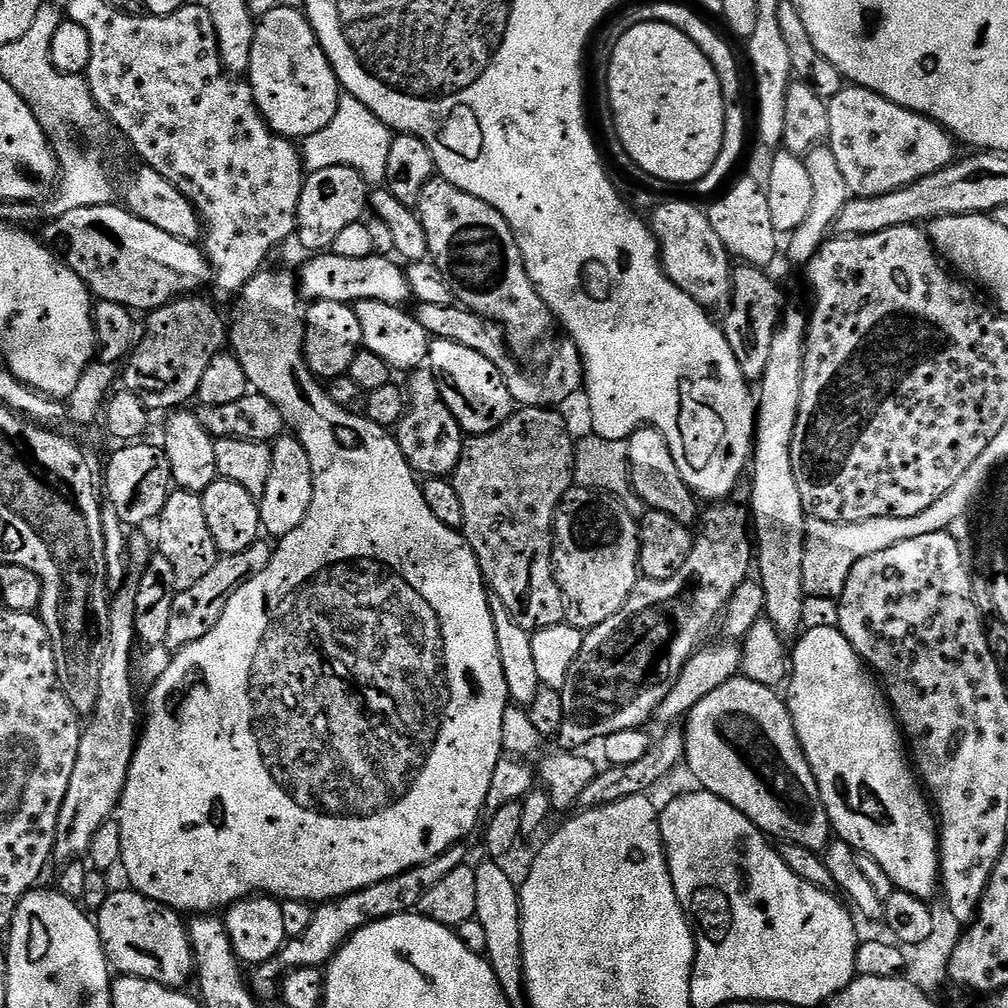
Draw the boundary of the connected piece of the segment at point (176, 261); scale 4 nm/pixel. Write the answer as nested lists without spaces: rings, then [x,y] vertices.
[[[119,203],[70,210],[47,222],[49,224],[42,231],[44,243],[58,250],[64,263],[70,270],[74,270],[74,274],[78,274],[78,278],[82,278],[82,282],[97,301],[118,302],[133,313],[147,314],[166,306],[171,300],[199,293],[199,288],[209,283],[208,259],[195,243],[174,238],[174,234],[158,230],[158,226],[150,226],[150,222],[138,218]]]

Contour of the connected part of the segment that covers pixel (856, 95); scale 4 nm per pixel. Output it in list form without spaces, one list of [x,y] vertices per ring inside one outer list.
[[[845,86],[833,100],[828,101],[828,113],[830,130],[826,144],[834,150],[834,158],[838,161],[842,175],[846,177],[846,186],[853,197],[874,198],[890,194],[926,178],[926,174],[942,170],[957,159],[957,141],[941,124],[934,122],[929,116],[906,110],[865,88]]]

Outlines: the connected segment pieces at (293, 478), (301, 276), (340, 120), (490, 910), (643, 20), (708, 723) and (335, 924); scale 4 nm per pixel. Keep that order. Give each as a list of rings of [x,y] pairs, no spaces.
[[[295,435],[281,436],[271,445],[271,450],[270,482],[266,482],[266,490],[258,503],[263,531],[269,537],[279,538],[302,526],[302,518],[306,518],[306,510],[310,510],[310,502],[314,498],[314,474],[310,466],[310,454],[306,454],[302,442]]]
[[[328,250],[323,254],[313,255],[305,262],[304,269],[298,272],[298,292],[308,302],[321,300],[354,306],[359,300],[373,300],[404,306],[412,300],[412,291],[407,271],[399,266],[401,267],[395,259],[387,256],[338,258],[338,254]]]
[[[341,95],[338,110],[330,126],[322,126],[318,134],[310,134],[302,141],[302,159],[308,172],[326,170],[330,166],[346,166],[358,170],[370,186],[384,184],[386,162],[390,158],[393,133],[358,98]]]
[[[488,862],[492,864],[479,865],[476,868],[476,877],[478,878],[478,906],[476,907],[476,915],[480,918],[489,918],[488,916],[496,916],[496,924],[494,922],[486,923],[486,946],[488,947],[486,959],[490,967],[494,970],[494,974],[498,978],[498,982],[502,986],[502,990],[506,994],[506,998],[513,1006],[523,1005],[526,1000],[526,989],[524,987],[524,959],[522,958],[522,914],[520,913],[520,889],[517,881],[512,881],[502,869],[499,863]]]
[[[640,4],[637,8],[626,8],[627,7],[619,14],[616,14],[621,14],[621,16],[613,15],[611,19],[607,21],[607,24],[609,24],[608,29],[604,32],[605,45],[611,46],[618,43],[626,30],[630,30],[639,24],[650,24],[653,22],[669,24],[678,30],[682,30],[682,34],[686,34],[686,38],[690,38],[690,42],[694,42],[694,46],[698,46],[698,50],[702,50],[702,54],[706,54],[706,58],[710,58],[710,62],[718,74],[720,85],[724,91],[724,109],[726,110],[724,145],[718,154],[718,158],[714,162],[714,166],[698,181],[697,184],[694,185],[695,191],[700,191],[702,195],[709,195],[708,197],[711,197],[713,194],[719,193],[721,189],[729,183],[728,175],[735,170],[736,163],[744,156],[744,147],[748,144],[748,132],[750,136],[749,117],[747,120],[747,118],[744,117],[743,106],[736,104],[740,100],[740,76],[736,73],[736,56],[732,53],[731,46],[728,45],[727,42],[707,24],[707,22],[704,21],[694,9],[687,8],[684,4]]]
[[[743,674],[738,675],[722,682],[718,690],[706,694],[706,698],[702,698],[702,702],[698,702],[698,706],[688,713],[687,724],[688,728],[683,729],[686,768],[688,764],[693,778],[700,783],[697,785],[703,791],[730,802],[730,806],[750,818],[754,826],[769,837],[780,836],[781,841],[789,840],[813,850],[828,847],[834,836],[832,820],[794,730],[785,697],[777,689],[762,686],[762,682],[750,682],[750,678]]]
[[[467,843],[455,844],[438,854],[429,864],[419,864],[394,878],[386,878],[382,882],[374,882],[374,886],[366,886],[354,894],[346,894],[333,900],[325,900],[315,909],[312,924],[301,933],[293,935],[284,943],[282,950],[270,962],[257,964],[250,972],[250,987],[253,996],[261,1001],[277,999],[282,988],[282,981],[289,972],[299,968],[323,969],[336,956],[337,950],[347,942],[360,928],[373,924],[376,920],[384,920],[387,916],[402,916],[419,909],[422,894],[431,890],[450,870],[465,867],[468,856]]]

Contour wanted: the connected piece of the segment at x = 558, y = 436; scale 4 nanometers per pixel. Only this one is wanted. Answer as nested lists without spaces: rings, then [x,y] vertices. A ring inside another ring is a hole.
[[[520,408],[493,432],[472,436],[464,445],[464,456],[450,479],[462,498],[464,541],[472,547],[491,595],[502,598],[502,606],[510,610],[514,622],[527,632],[565,623],[564,595],[556,581],[552,566],[552,546],[556,512],[576,475],[576,445],[572,432],[560,410],[550,408]]]

